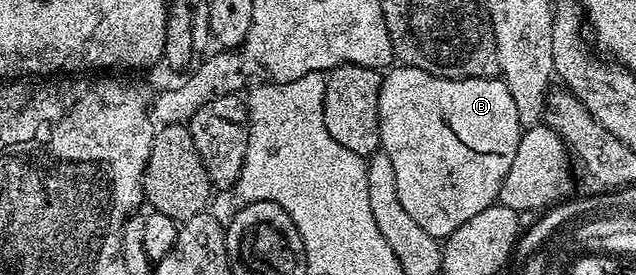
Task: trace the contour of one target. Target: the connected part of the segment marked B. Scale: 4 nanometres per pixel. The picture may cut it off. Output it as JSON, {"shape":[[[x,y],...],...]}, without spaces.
{"shape":[[[394,65],[381,80],[377,119],[381,129],[381,150],[387,156],[391,156],[391,164],[395,168],[395,188],[399,188],[399,204],[403,204],[403,212],[408,212],[411,220],[415,220],[415,224],[419,224],[423,232],[427,232],[435,239],[444,240],[451,232],[455,232],[455,228],[459,228],[459,224],[467,224],[471,216],[479,216],[479,212],[483,212],[500,199],[501,185],[511,168],[511,160],[515,160],[515,152],[519,148],[519,140],[523,133],[519,112],[515,108],[515,100],[511,100],[511,92],[500,77],[440,78],[414,66]]]}

